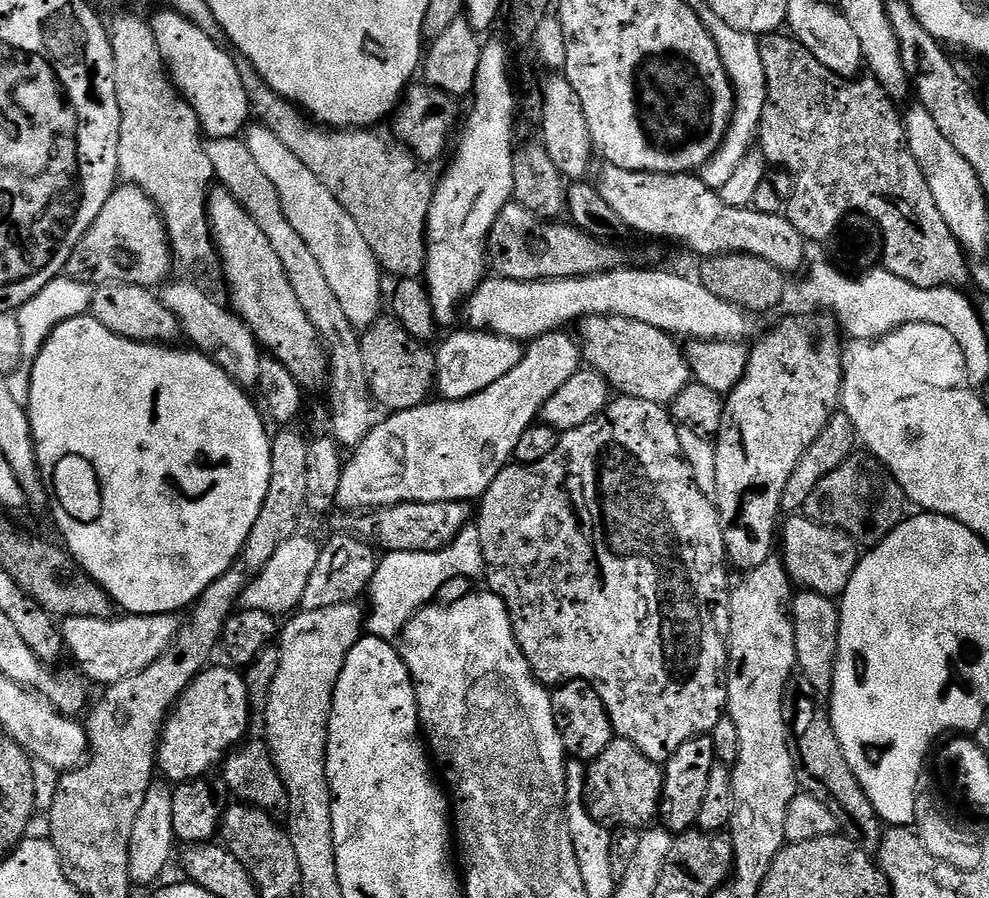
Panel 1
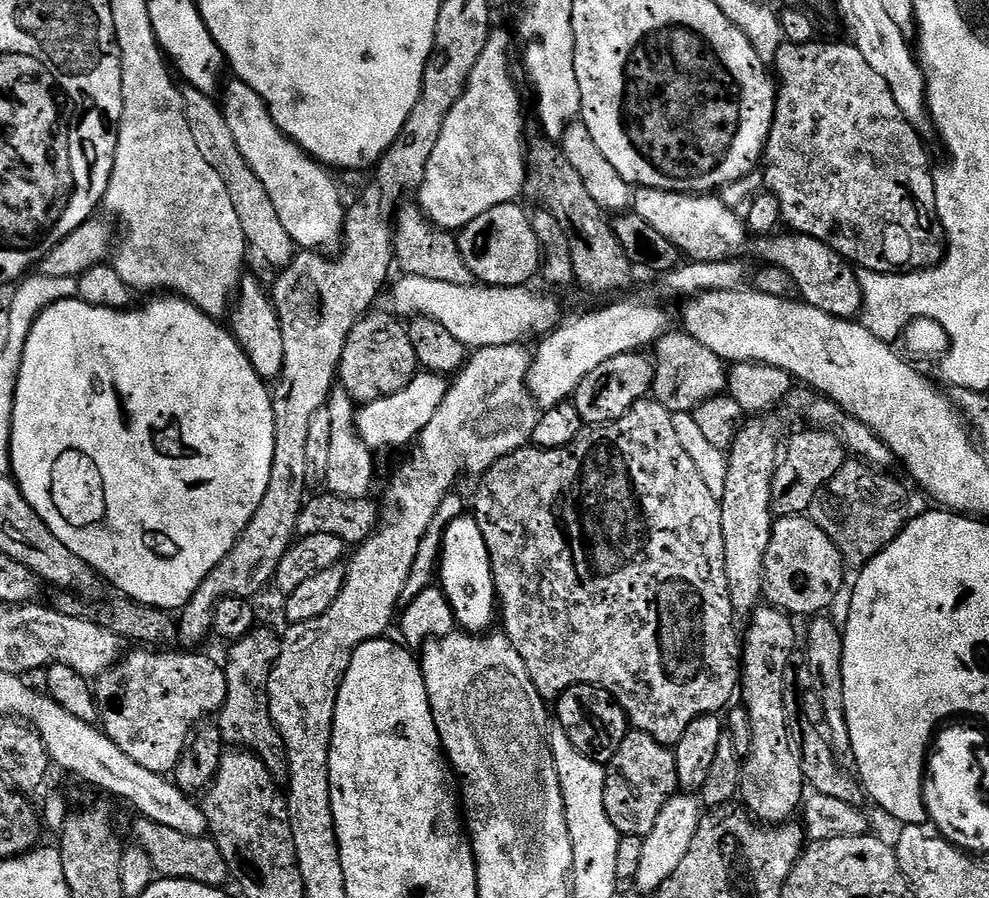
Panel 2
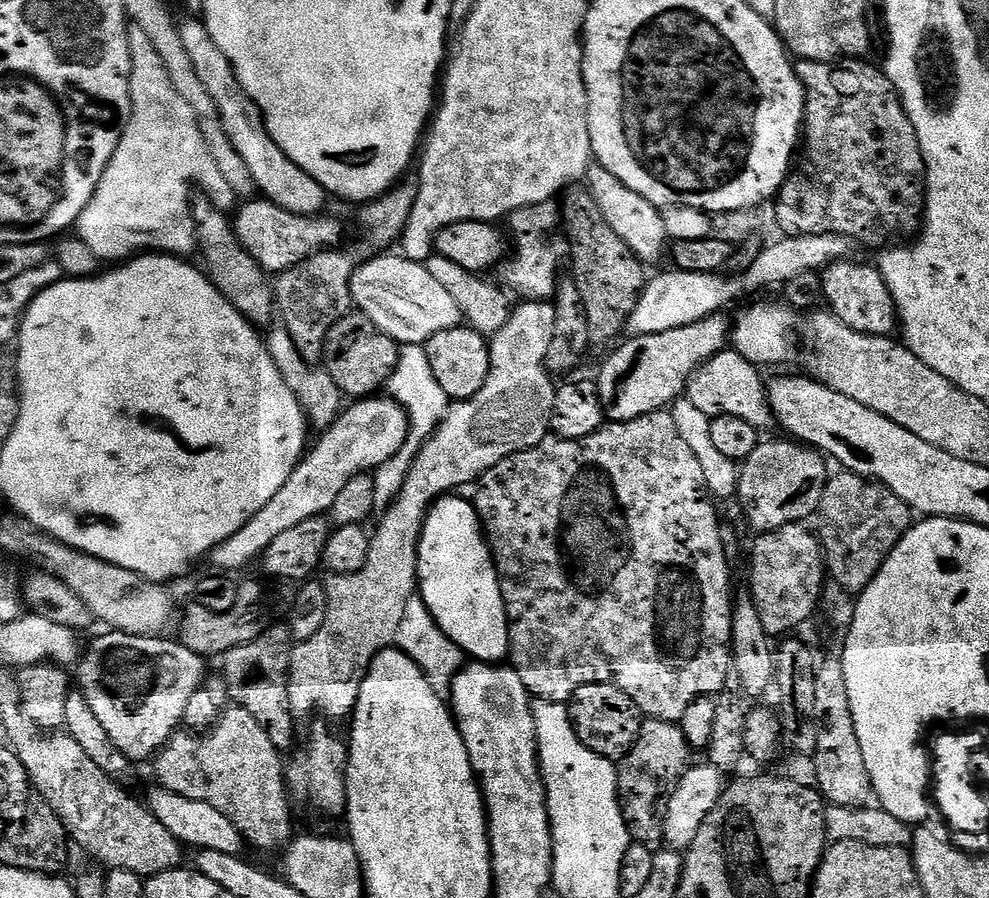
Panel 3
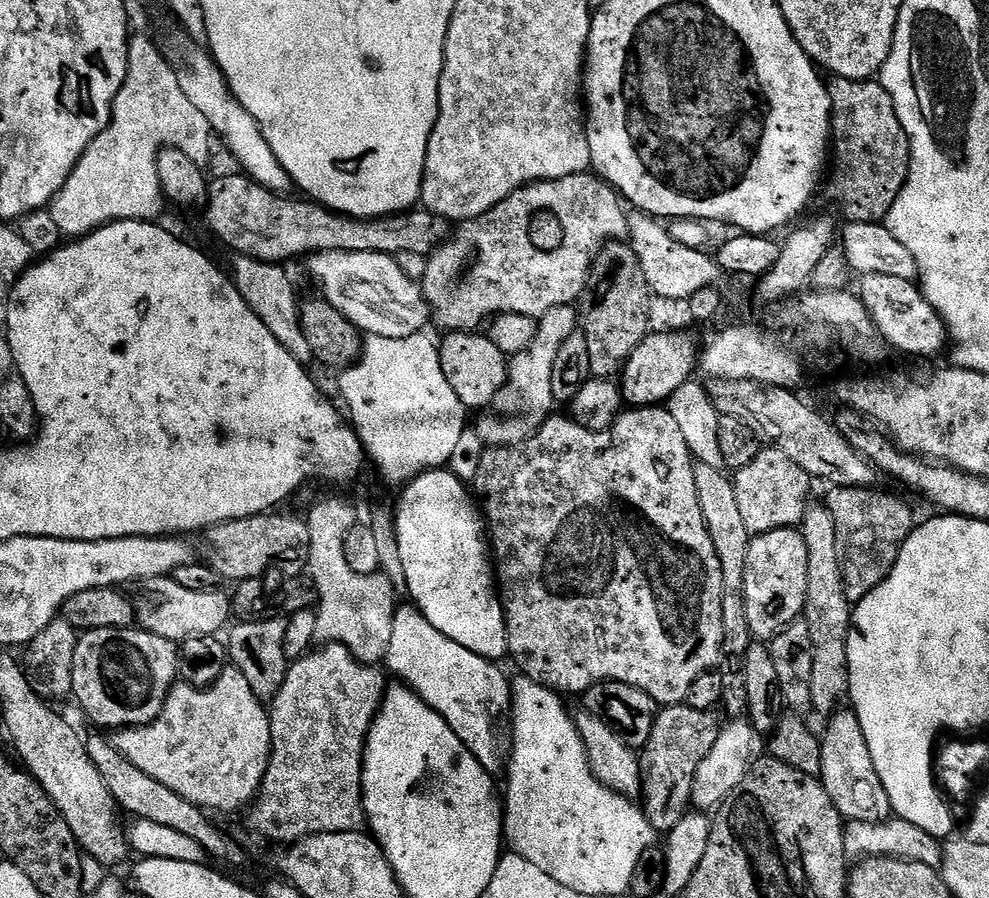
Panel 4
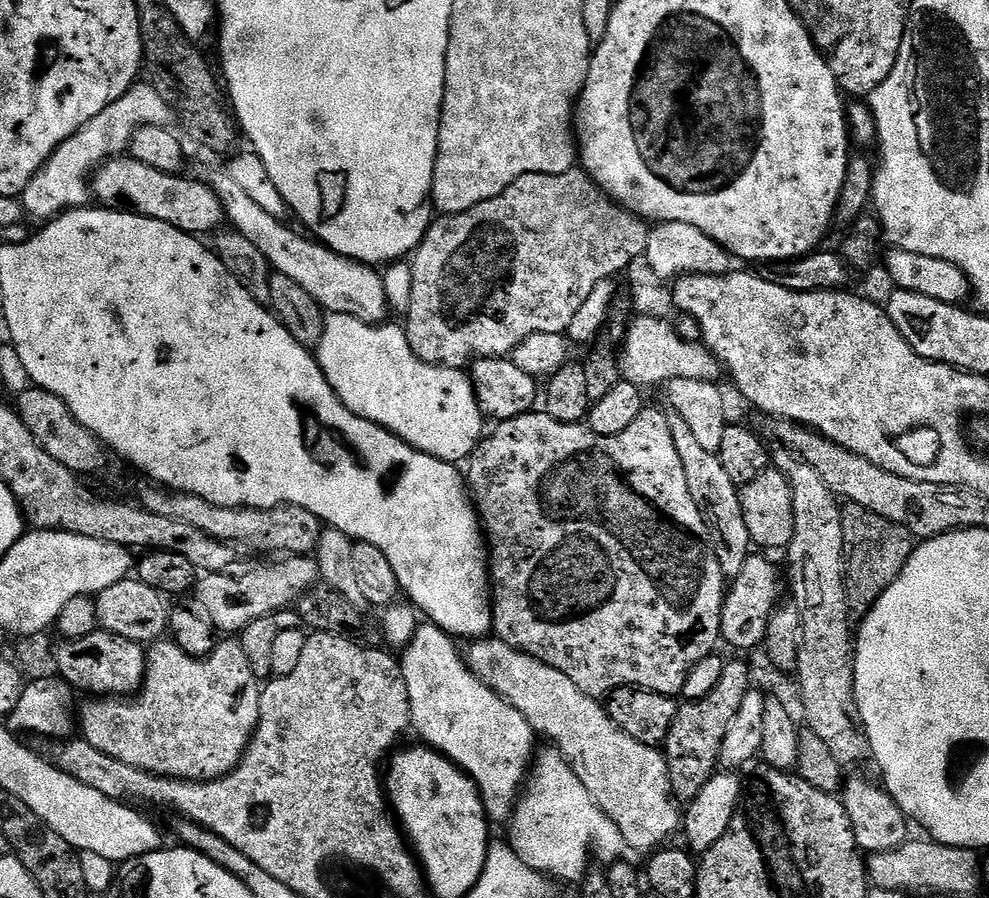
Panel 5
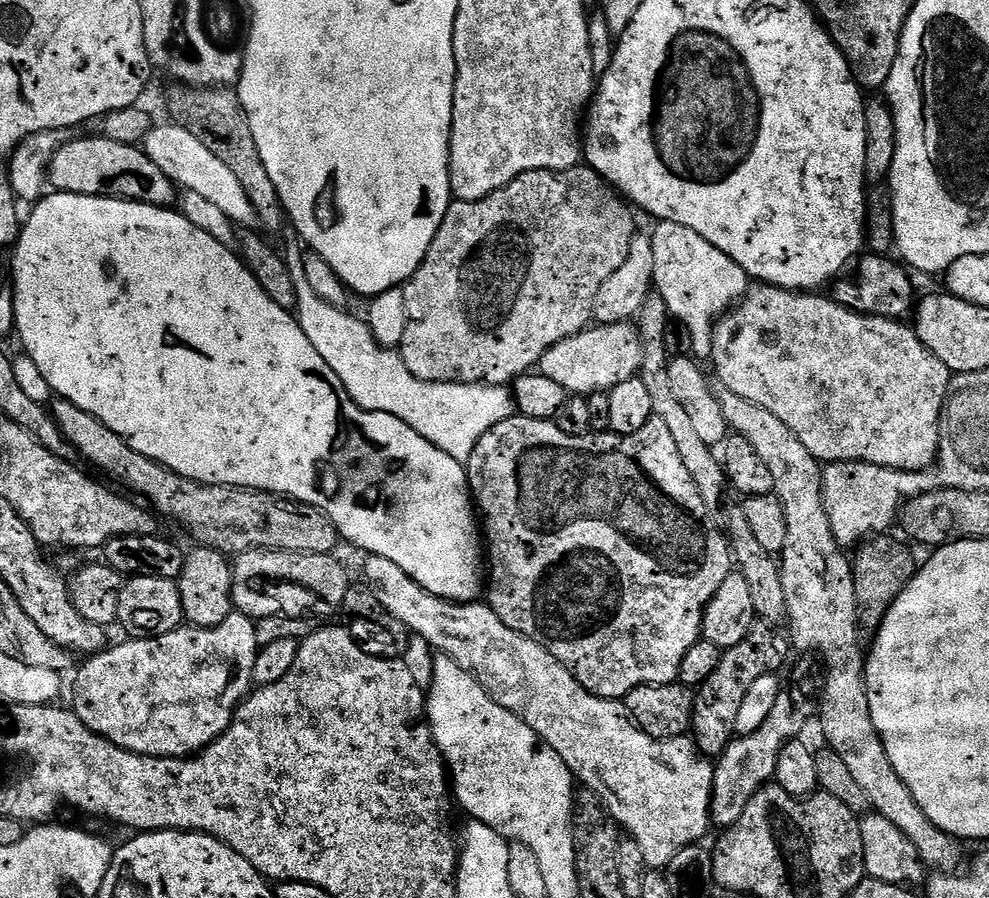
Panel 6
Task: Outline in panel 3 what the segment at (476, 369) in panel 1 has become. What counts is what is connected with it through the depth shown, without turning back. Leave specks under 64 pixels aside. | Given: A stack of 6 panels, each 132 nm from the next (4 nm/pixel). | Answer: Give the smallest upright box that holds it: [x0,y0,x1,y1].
[210,398,408,574]

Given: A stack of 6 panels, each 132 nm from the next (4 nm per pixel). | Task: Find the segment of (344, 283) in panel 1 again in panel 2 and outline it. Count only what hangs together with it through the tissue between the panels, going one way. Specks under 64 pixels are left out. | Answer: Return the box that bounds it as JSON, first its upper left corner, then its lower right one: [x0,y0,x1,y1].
[222,78,346,250]

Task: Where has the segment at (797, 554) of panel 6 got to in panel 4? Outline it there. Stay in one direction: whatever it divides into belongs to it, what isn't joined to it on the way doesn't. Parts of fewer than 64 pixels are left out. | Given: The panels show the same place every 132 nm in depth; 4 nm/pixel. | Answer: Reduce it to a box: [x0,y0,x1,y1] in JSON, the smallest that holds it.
[799,503,852,718]

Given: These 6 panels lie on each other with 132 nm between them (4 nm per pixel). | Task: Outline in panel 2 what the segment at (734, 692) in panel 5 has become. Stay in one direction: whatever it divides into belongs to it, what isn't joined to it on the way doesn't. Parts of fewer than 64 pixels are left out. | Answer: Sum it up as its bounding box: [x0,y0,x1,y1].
[604,730,678,836]

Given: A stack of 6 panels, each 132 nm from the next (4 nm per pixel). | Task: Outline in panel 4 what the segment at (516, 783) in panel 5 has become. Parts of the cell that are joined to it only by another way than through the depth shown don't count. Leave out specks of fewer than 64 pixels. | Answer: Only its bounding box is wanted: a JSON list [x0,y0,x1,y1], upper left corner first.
[386,607,512,773]

